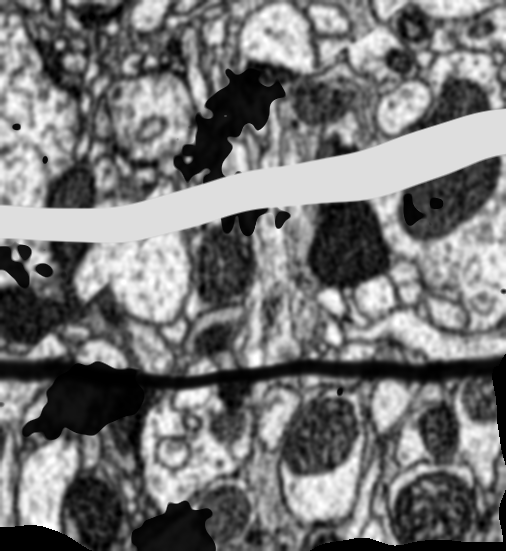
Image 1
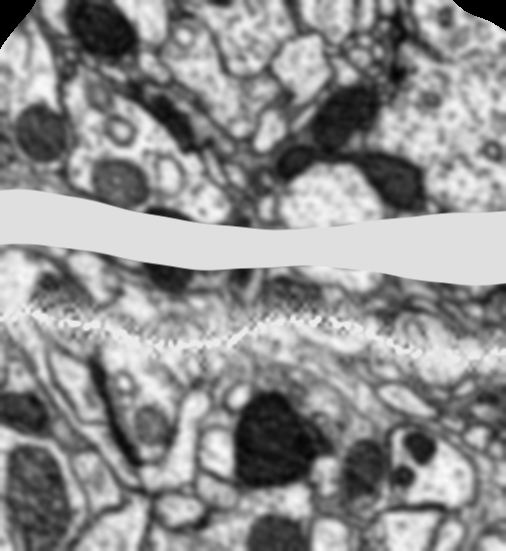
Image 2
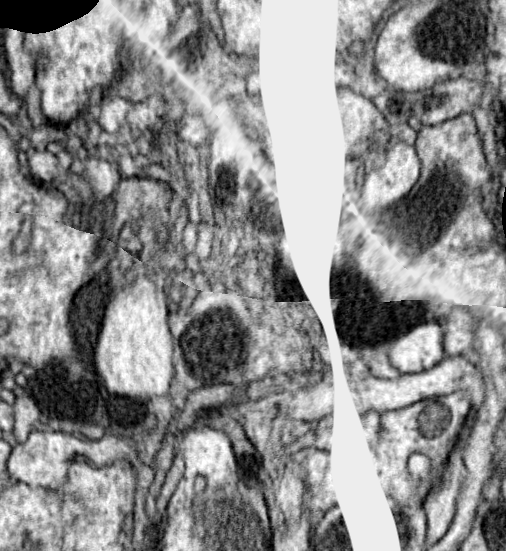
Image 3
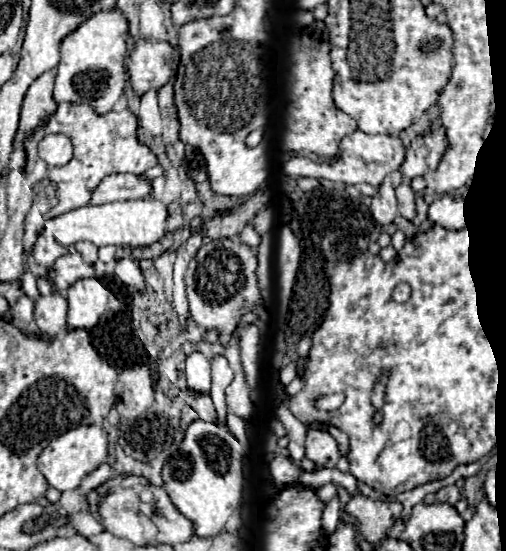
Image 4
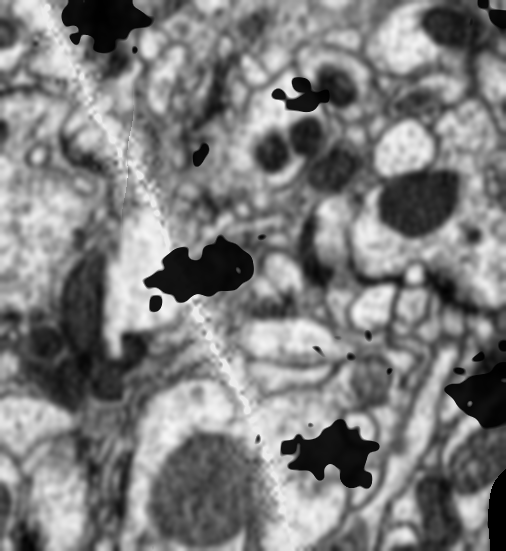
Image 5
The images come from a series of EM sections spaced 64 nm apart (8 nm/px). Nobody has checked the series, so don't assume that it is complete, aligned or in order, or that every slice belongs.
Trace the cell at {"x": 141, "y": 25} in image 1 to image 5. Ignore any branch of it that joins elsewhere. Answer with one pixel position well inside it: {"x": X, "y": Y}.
{"x": 151, "y": 41}

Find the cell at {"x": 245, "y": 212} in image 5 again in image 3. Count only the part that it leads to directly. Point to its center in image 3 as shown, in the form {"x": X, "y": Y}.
{"x": 205, "y": 239}

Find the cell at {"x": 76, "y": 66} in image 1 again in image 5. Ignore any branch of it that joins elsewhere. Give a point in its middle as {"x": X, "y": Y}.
{"x": 88, "y": 141}

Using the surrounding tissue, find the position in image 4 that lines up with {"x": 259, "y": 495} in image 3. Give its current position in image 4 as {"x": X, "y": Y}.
{"x": 185, "y": 127}

